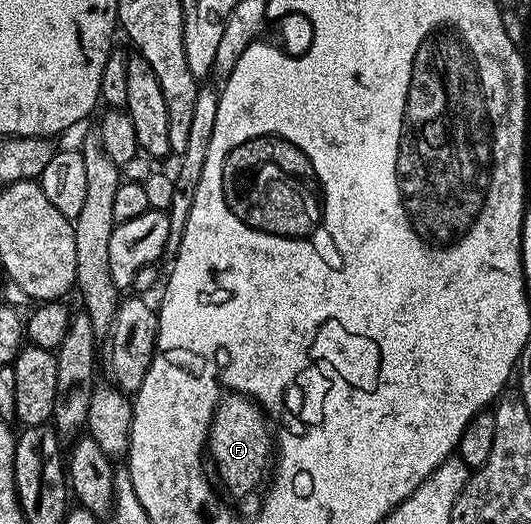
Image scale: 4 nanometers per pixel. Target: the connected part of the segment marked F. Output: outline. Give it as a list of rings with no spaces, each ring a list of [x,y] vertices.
[[[237,394],[223,395],[218,402],[218,408],[210,419],[210,434],[208,437],[208,456],[214,459],[214,468],[222,479],[222,484],[234,496],[246,496],[258,483],[268,476],[268,465],[272,460],[272,428],[268,417],[249,396]]]

